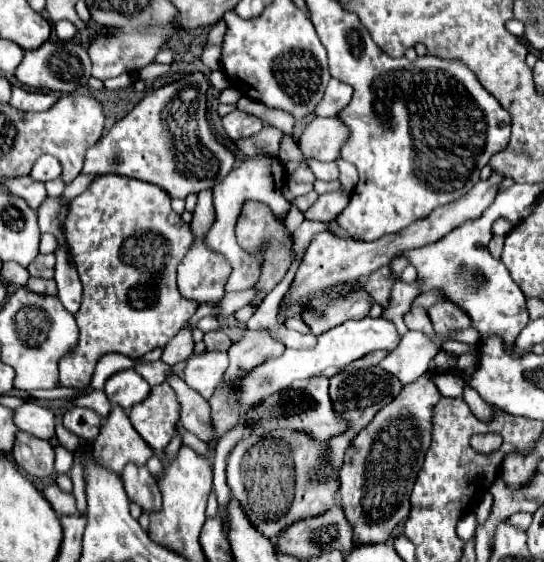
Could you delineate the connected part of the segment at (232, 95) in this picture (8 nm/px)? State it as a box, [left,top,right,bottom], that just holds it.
[218,87,241,104]

